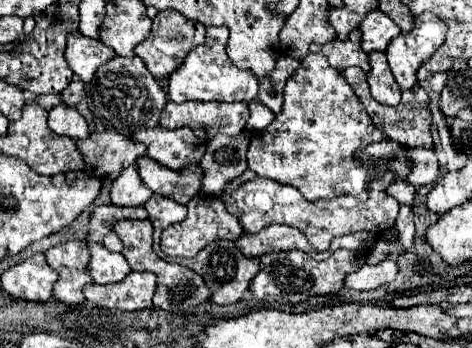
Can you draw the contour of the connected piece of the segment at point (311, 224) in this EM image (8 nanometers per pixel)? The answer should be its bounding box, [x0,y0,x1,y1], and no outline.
[219,169,399,251]

